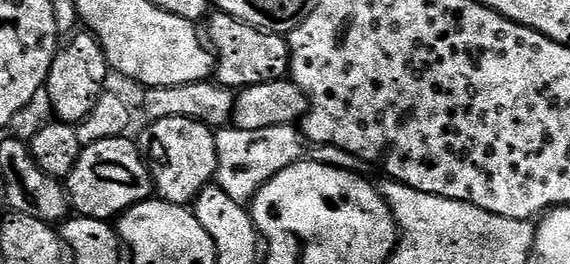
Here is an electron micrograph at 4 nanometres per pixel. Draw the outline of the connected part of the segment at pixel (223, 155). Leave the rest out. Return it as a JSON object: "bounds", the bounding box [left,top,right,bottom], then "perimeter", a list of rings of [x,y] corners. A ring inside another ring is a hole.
{"bounds":[214,125,306,203],"perimeter":[[[295,125],[257,128],[254,132],[220,128],[215,131],[215,136],[218,168],[214,182],[235,202],[251,203],[256,193],[274,176],[278,176],[278,172],[290,168],[305,157],[306,139]]]}

